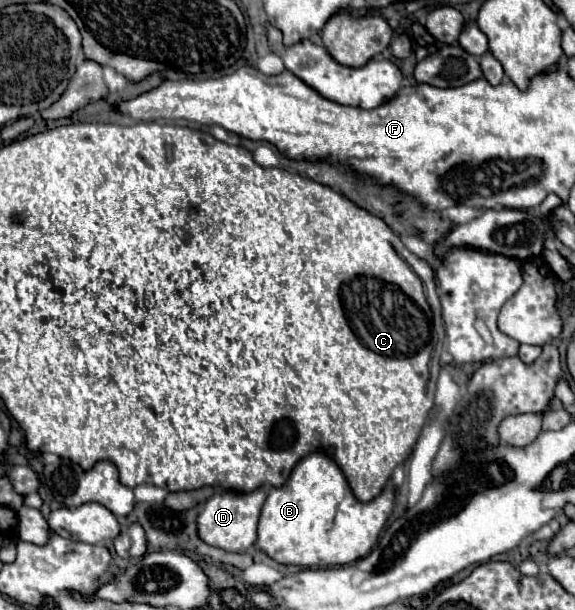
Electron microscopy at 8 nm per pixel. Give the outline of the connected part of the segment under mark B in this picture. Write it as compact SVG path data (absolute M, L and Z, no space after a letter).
M312 452L294 466L284 486L268 490L256 544L280 564L328 568L356 562L378 542L378 536L392 514L394 494L394 486L388 484L374 500L360 502L340 466L326 454Z

